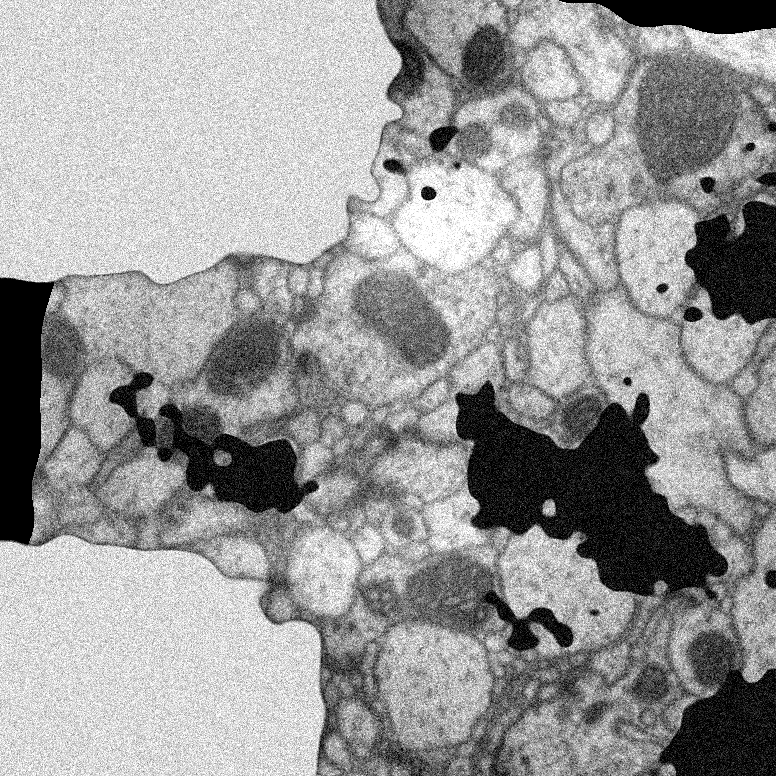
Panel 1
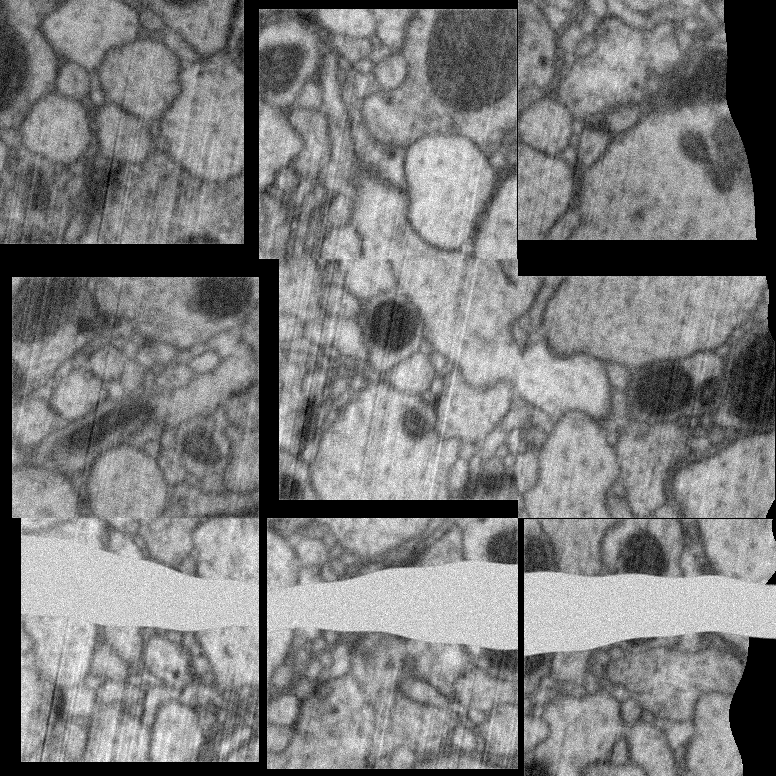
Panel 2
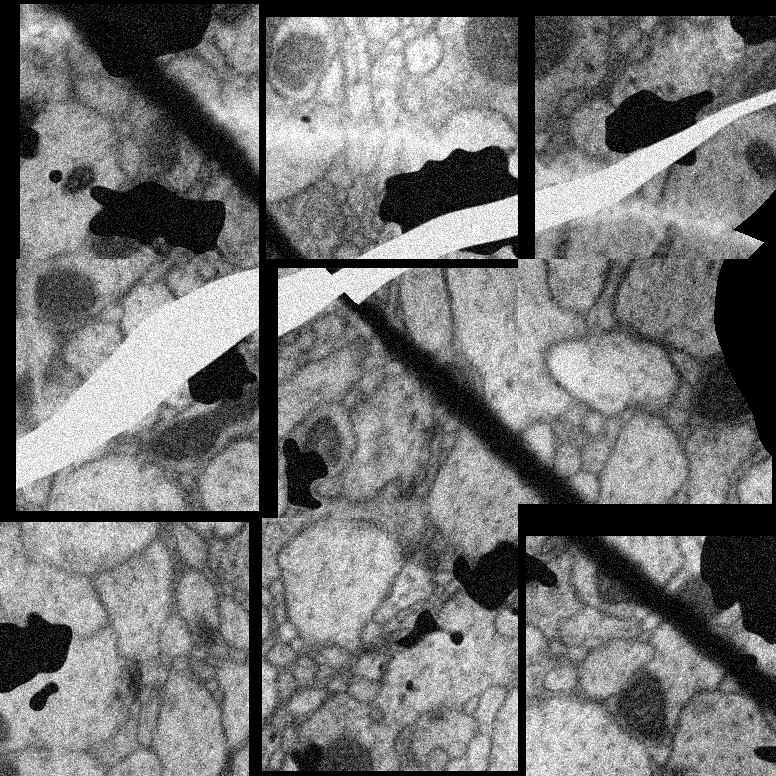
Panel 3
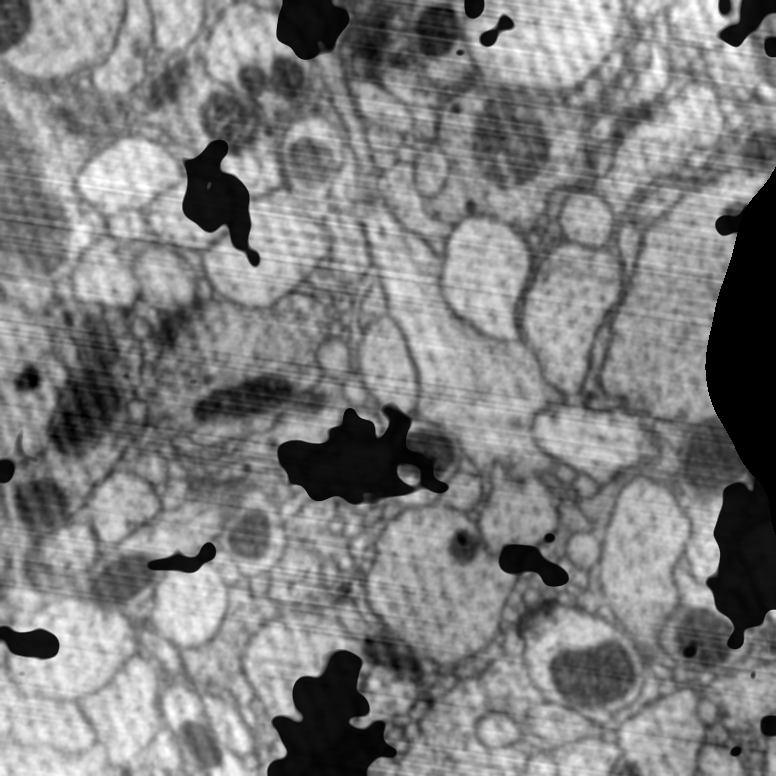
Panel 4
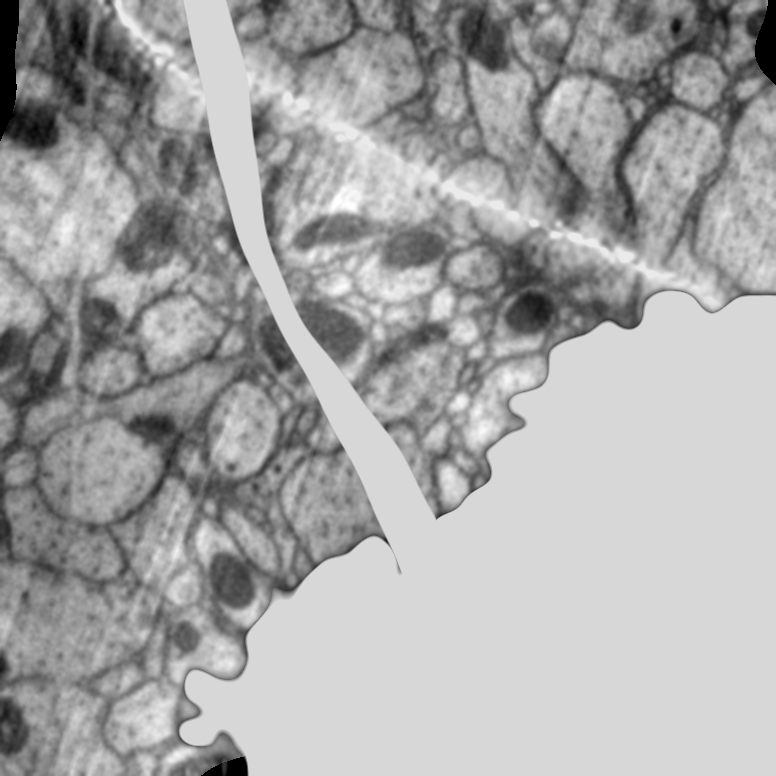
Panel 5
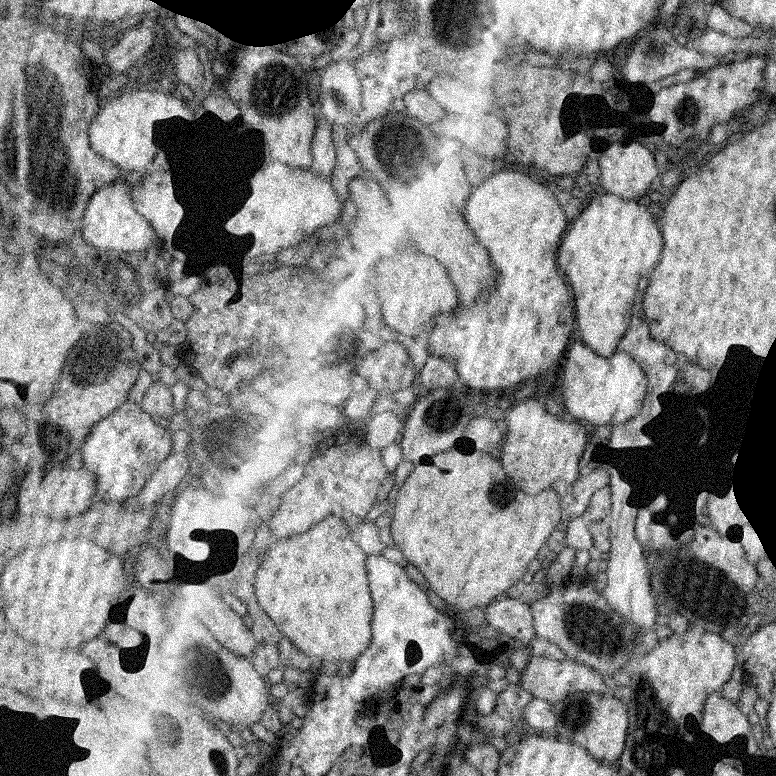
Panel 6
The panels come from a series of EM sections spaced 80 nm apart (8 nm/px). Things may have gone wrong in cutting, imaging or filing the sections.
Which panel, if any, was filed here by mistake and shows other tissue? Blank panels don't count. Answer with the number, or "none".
none

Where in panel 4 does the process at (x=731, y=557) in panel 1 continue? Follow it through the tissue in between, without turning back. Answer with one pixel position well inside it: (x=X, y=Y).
(x=586, y=549)

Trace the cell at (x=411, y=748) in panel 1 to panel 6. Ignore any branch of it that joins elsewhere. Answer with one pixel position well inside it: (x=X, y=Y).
(x=317, y=587)

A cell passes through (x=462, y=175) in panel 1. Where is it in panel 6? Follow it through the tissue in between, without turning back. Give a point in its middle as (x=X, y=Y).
(x=280, y=207)

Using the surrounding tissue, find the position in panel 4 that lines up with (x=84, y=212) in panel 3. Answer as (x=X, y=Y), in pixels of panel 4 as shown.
(x=44, y=409)

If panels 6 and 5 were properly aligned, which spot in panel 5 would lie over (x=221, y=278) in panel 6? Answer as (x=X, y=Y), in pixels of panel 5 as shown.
(x=312, y=150)

